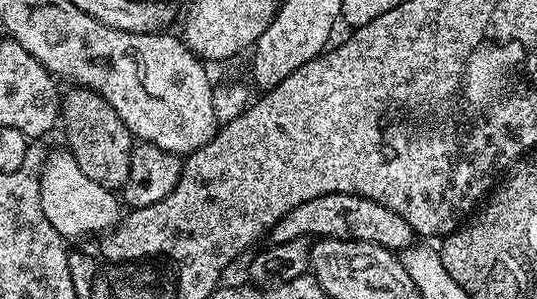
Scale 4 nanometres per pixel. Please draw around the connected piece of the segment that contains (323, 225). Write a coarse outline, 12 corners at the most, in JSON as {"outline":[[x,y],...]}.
{"outline":[[357,194],[306,200],[270,231],[273,243],[307,236],[414,242],[398,212]]}

